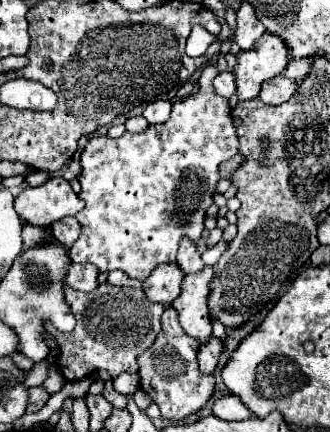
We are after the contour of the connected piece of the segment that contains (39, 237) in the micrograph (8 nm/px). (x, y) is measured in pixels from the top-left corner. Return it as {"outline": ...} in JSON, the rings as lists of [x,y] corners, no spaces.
{"outline":[[[23,223],[23,245],[25,245],[25,249],[33,247],[33,245],[41,245],[49,237],[51,237],[51,233],[47,227],[33,227],[33,225]]]}

